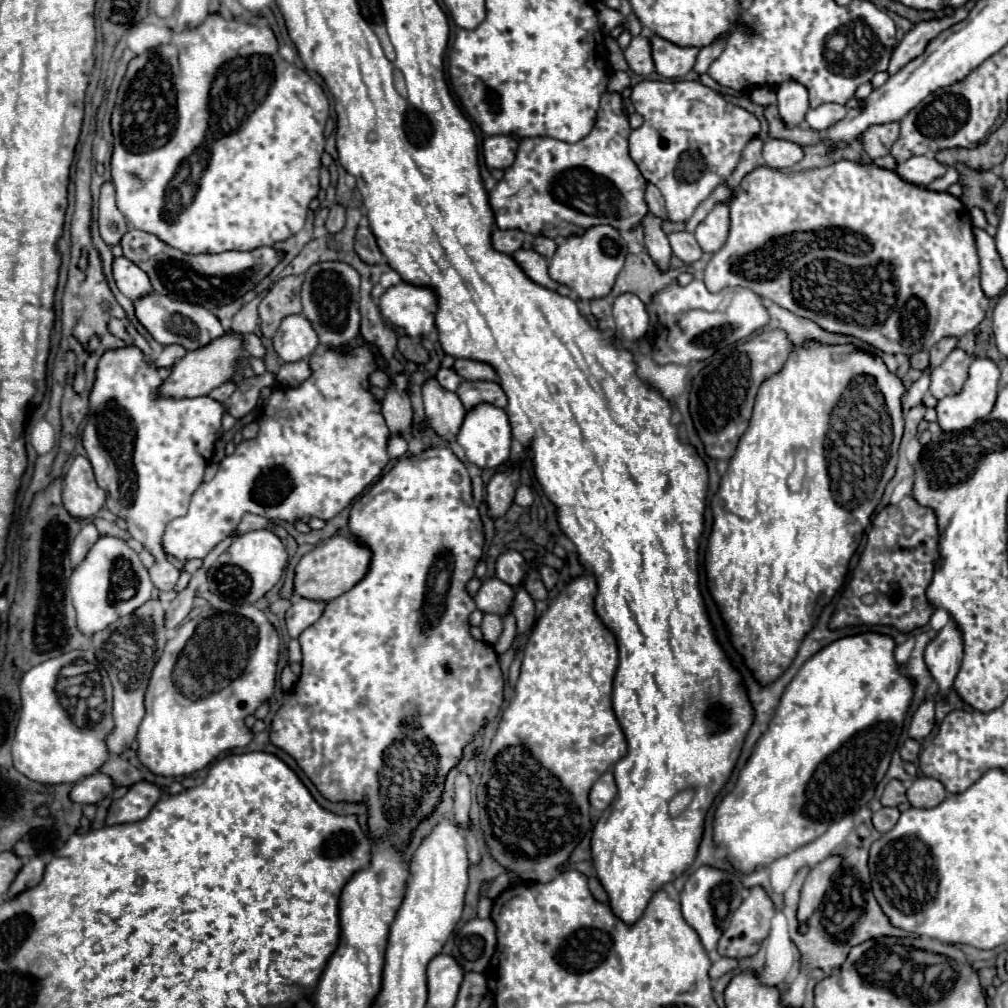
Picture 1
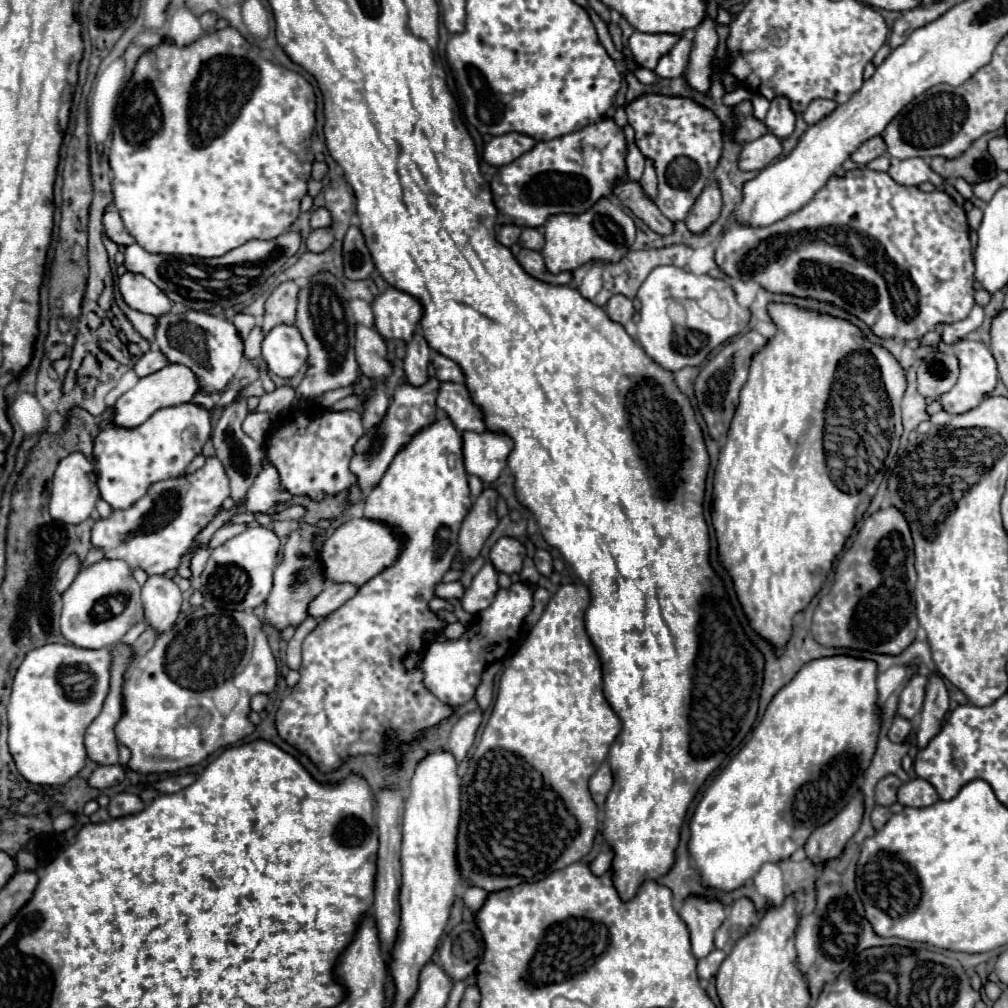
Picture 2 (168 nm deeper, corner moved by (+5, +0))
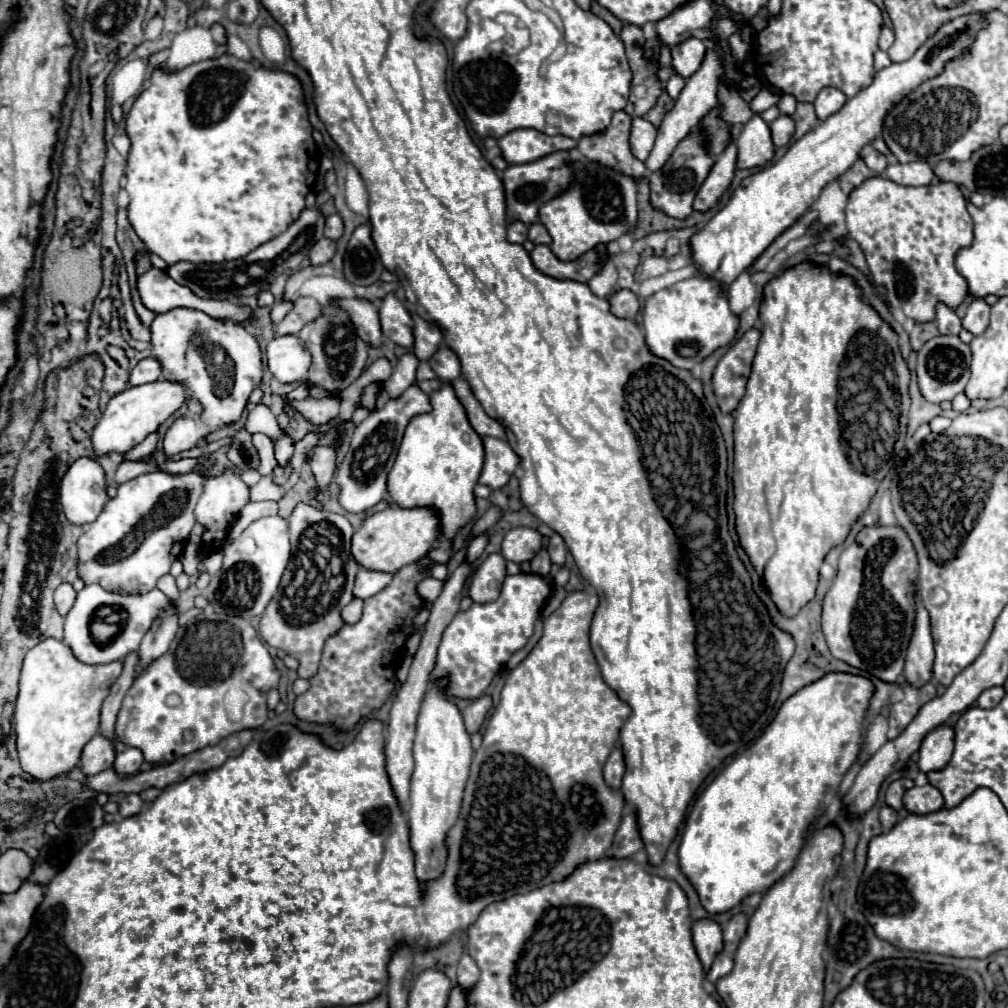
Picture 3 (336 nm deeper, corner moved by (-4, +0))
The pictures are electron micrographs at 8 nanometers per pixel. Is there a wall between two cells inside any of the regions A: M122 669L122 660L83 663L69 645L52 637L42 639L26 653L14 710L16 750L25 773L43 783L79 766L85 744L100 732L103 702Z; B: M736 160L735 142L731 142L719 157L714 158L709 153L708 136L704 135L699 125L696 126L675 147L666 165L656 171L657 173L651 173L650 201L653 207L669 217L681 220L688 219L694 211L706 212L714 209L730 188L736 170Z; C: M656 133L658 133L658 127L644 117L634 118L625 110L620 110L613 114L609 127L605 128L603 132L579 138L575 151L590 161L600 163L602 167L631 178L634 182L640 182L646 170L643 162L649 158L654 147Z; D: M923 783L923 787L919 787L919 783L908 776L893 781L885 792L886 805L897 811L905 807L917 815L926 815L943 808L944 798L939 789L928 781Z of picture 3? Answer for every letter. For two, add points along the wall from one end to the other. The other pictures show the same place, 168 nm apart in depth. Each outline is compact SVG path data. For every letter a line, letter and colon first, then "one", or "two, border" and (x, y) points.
A: one
B: two, border (716, 158), (712, 168), (693, 198), (692, 208), (694, 210)
C: two, border (634, 118), (631, 121), (629, 147), (632, 154), (642, 162)
D: two, border (916, 782), (903, 794), (902, 803), (904, 806)

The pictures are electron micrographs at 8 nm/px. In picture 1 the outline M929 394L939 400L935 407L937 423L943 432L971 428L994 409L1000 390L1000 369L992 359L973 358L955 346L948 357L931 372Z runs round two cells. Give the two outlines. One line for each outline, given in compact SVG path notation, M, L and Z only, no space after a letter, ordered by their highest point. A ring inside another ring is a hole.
M955 346L945 361L931 372L929 394L941 400L961 392L973 361L970 353Z
M974 358L973 363L970 364L969 377L966 379L962 391L939 400L939 404L935 407L936 422L939 423L941 431L961 431L979 423L982 418L989 415L994 409L999 390L1000 369L998 369L998 364L994 363L992 359Z

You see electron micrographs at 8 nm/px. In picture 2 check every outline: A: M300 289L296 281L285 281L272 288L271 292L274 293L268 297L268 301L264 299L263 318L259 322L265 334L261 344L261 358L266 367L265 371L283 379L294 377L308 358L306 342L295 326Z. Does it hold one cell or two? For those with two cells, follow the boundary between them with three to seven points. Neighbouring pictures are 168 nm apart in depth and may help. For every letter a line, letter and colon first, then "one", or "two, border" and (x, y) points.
A: two, border (294, 324), (277, 324), (265, 334)

